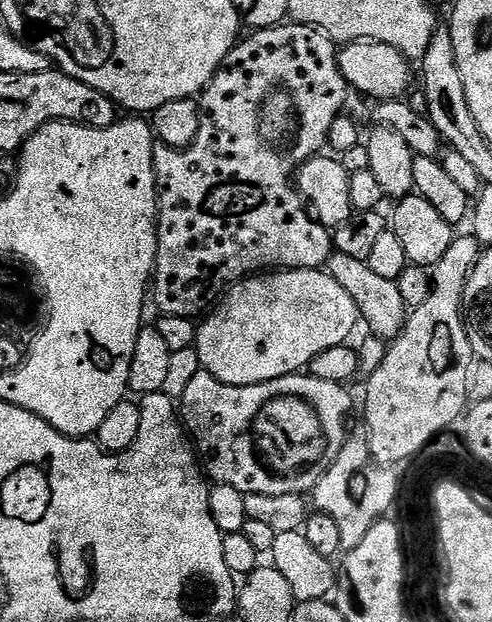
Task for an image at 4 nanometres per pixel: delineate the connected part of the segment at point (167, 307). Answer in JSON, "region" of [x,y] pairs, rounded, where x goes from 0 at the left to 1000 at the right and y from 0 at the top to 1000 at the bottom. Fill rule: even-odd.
{"region":[[[608,39],[551,42],[547,48],[524,48],[502,58],[504,63],[498,59],[494,64],[482,66],[459,90],[455,101],[443,109],[443,116],[423,130],[421,138],[404,153],[407,204],[394,232],[386,232],[376,241],[350,241],[343,235],[313,233],[319,341],[313,466],[317,460],[317,492],[325,497],[327,506],[343,505],[396,513],[398,505],[413,506],[461,468],[465,460],[478,460],[490,447],[502,447],[522,437],[545,437],[555,431],[648,434],[665,429],[667,413],[679,405],[677,371],[634,349],[618,320],[610,317],[608,305],[598,297],[598,281],[616,260],[628,260],[657,243],[650,240],[661,240],[671,199],[679,199],[679,193],[691,188],[701,175],[699,162],[705,161],[707,151],[711,153],[709,135],[691,114],[685,69],[667,61],[652,48]]]}

